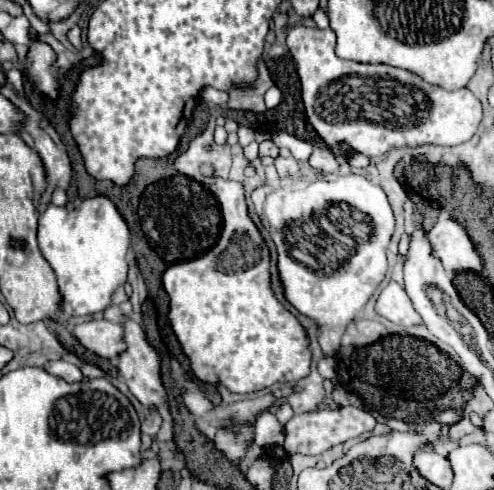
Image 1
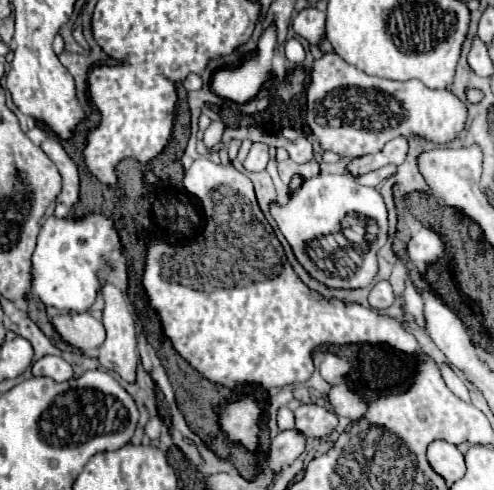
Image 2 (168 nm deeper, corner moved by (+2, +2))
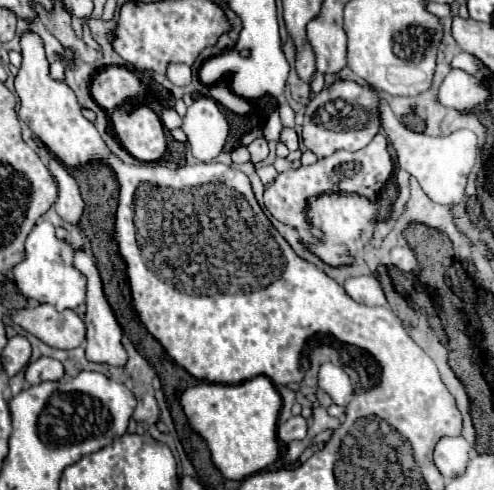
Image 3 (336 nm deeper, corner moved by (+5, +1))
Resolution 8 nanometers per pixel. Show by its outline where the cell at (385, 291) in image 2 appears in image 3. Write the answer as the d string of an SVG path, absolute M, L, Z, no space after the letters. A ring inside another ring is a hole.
M359 276L345 282L345 292L355 300L367 306L385 306L387 298L377 276Z

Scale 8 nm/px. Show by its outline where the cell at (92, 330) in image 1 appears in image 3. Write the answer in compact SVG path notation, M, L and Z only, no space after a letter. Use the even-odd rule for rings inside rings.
M49 304L15 310L11 318L45 344L61 350L73 350L83 346L87 334L83 320L73 310L57 312Z

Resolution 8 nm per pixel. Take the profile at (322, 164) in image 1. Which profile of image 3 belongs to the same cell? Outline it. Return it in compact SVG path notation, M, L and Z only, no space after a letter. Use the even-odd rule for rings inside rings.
M285 128L285 130L281 132L281 142L289 148L289 152L299 150L299 136L297 136L297 132L295 132L293 128Z

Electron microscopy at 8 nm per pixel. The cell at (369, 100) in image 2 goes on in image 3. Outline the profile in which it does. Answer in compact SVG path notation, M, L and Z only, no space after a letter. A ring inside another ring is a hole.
M337 80L329 88L323 88L319 94L315 94L307 104L303 122L303 142L307 150L315 152L319 158L325 158L337 150L357 152L365 148L379 130L379 92L355 80Z

